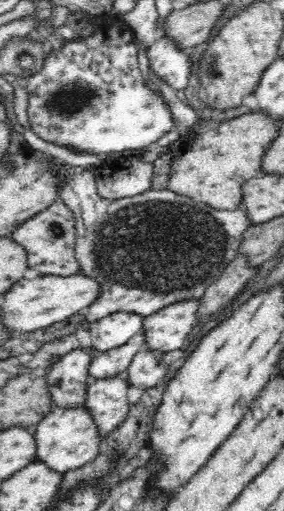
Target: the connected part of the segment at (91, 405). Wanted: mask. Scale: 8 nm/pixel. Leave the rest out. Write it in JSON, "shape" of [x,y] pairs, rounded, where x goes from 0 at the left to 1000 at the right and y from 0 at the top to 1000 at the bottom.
{"shape":[[[437,734],[324,744],[303,757],[285,796],[317,806],[359,855],[387,849],[444,820],[454,793],[444,783],[451,759]]]}

